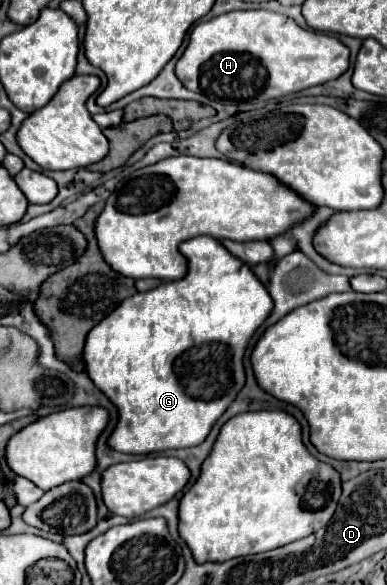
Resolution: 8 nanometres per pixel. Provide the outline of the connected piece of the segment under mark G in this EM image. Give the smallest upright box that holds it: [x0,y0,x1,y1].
[83,236,273,454]

